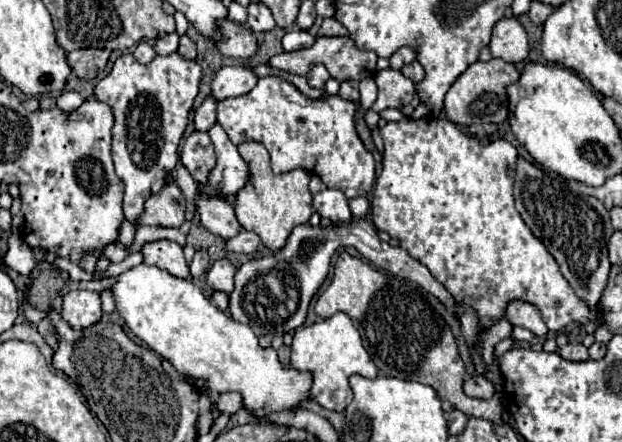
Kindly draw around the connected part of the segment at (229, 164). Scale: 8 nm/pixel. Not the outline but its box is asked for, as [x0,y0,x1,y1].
[197,123,251,199]

